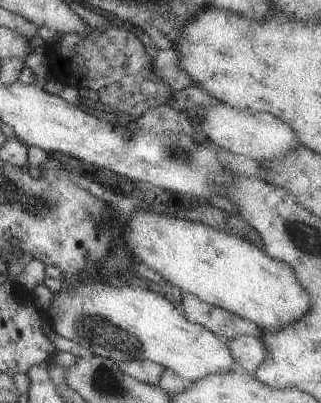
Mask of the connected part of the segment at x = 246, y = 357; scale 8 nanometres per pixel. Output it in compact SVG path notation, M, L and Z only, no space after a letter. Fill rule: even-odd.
M250 335L231 338L226 344L235 366L251 375L267 353L261 340Z

